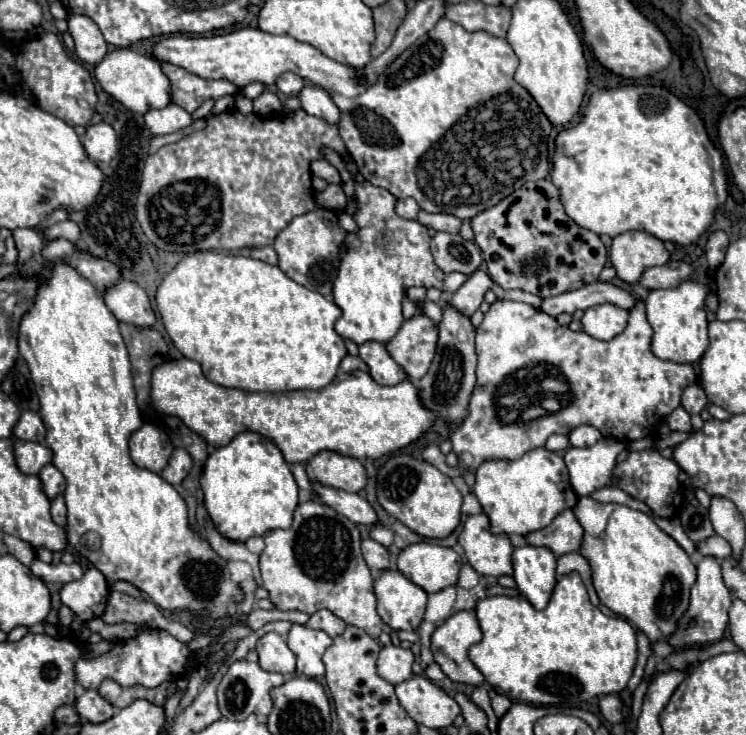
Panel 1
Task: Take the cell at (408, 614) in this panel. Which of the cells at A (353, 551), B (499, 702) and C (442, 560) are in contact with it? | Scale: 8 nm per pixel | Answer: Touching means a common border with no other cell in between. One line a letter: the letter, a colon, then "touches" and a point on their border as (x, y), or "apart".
A: touches (376, 599)
B: apart
C: touches (413, 581)

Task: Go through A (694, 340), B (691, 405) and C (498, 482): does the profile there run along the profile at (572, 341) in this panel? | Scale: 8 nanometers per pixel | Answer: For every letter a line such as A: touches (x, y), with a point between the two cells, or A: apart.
A: touches (651, 338)
B: touches (684, 389)
C: touches (508, 459)

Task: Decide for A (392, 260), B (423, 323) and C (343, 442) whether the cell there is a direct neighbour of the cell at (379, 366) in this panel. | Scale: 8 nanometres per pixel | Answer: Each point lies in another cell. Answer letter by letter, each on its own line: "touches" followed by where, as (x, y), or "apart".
A: touches (373, 341)
B: touches (397, 362)
C: touches (385, 384)

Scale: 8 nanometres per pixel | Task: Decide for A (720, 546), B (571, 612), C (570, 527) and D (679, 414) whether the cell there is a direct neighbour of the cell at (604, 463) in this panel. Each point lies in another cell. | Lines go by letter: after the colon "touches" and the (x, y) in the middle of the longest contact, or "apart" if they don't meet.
A: apart
B: apart
C: apart
D: apart

